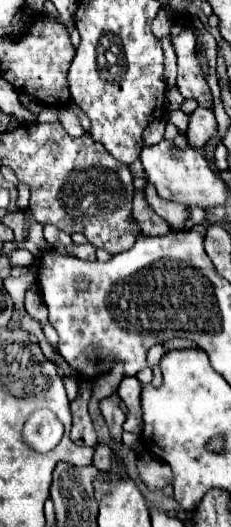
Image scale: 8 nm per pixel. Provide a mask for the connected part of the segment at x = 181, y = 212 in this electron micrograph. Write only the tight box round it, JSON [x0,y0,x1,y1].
[144,184,188,230]

